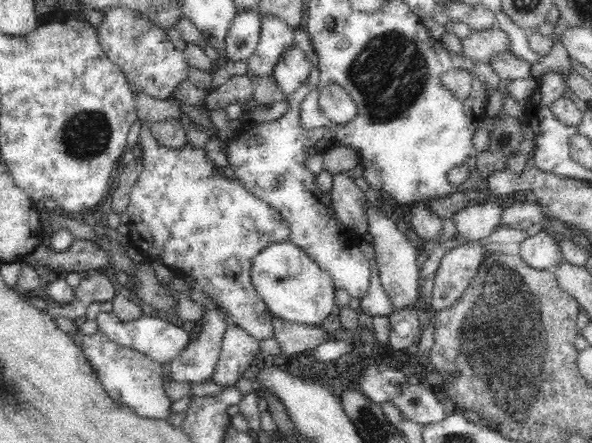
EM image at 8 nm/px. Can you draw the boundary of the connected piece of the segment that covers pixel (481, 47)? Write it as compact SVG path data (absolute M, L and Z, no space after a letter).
M498 27L473 31L469 37L461 41L464 55L474 64L489 64L491 56L510 50L509 36Z

